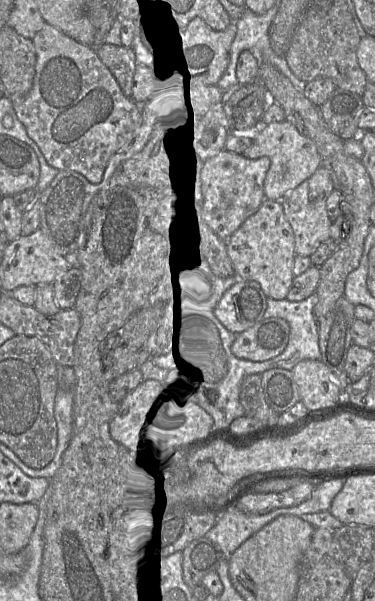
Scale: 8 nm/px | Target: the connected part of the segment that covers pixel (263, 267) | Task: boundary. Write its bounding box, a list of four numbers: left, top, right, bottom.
[225,197,295,300]

